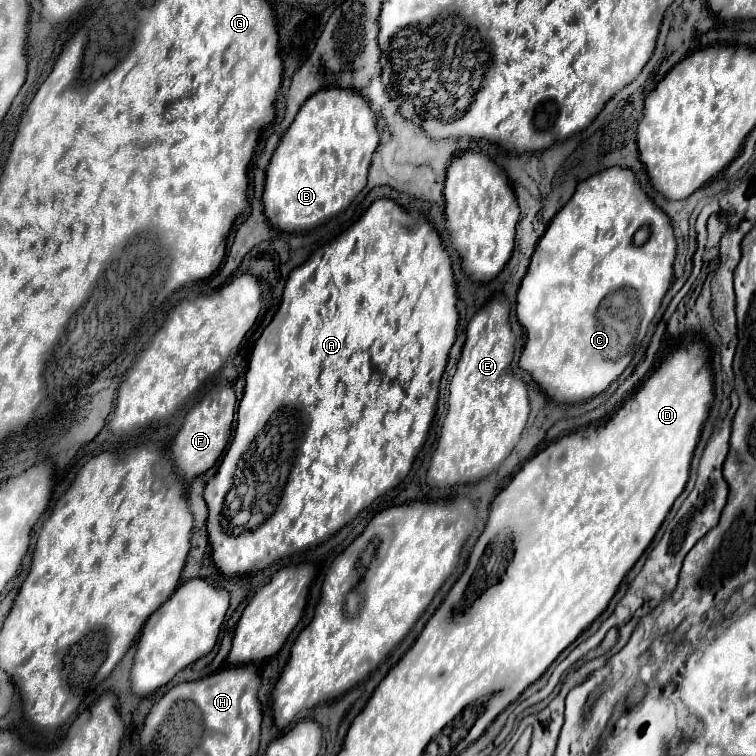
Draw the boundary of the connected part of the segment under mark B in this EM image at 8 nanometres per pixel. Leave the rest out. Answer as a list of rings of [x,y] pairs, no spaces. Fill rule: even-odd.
[[[322,89],[314,93],[298,111],[296,119],[280,139],[268,169],[266,169],[266,185],[264,185],[264,215],[270,225],[282,231],[304,231],[304,227],[314,229],[326,219],[344,211],[356,195],[366,187],[368,167],[372,161],[372,153],[378,147],[376,133],[376,115],[370,109],[368,101],[352,89]]]

